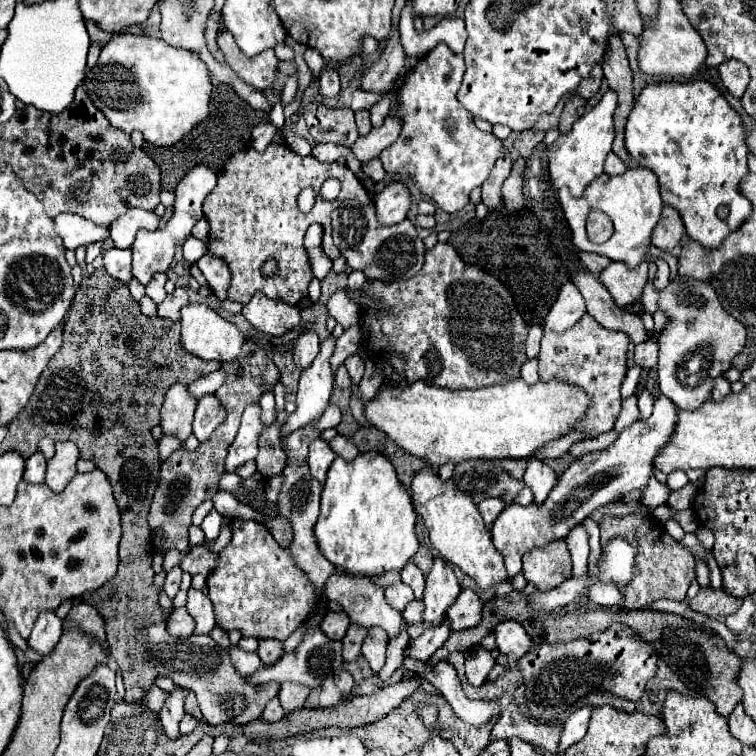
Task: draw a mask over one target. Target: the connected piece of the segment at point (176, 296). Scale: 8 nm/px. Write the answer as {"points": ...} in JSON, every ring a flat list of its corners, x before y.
{"points":[[177,287,173,295,167,295,163,303,157,305,157,315,163,319,171,319,171,321,179,321,179,311,183,305,187,305,187,291]]}

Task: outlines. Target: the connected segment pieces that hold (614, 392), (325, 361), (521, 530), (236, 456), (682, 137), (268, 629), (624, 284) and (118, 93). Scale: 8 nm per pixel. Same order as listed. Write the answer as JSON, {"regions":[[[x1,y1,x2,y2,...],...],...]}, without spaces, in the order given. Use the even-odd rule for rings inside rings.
{"regions":[[[583,315,583,319,567,329,565,333,547,331,541,339,541,353,539,353,539,377,541,381,549,383,551,379,559,379,567,385,581,387,587,391,591,403,587,407,585,417,581,423,573,427,573,431,585,431,589,439,597,437,599,433,611,431,615,427,615,419,621,411,621,383,627,373,627,351,629,339,623,331,611,331,599,325,591,315]],[[333,337,323,341,321,351,311,363,311,367,301,373,299,391,297,391,297,409,295,413,287,415,285,423,279,429,279,439,285,439,297,429,319,421,319,417,327,409,331,391,333,391,333,373,329,365,333,347,335,347]],[[659,395,655,399,653,415,647,421,637,421,631,427,623,429,619,439,605,451,595,451,577,459,559,477,557,487,551,491,541,507,535,507,533,503,527,507,507,505,507,509,495,519,495,527,491,527,493,545,505,559,507,579,511,581,521,571,521,557,529,549,543,547,557,539,565,539,567,533,585,517,589,517,597,507,617,501,631,491,647,487,647,479,655,471,655,455,663,451,663,447,675,435,675,423,677,407,665,395]],[[251,405,243,411,241,427,225,459,225,473,235,473,241,465,257,457,257,439,263,431,263,425,259,421,259,411,261,411,259,405]],[[707,81,687,83,657,83,647,85,635,101,635,107,627,119,625,145,629,155,643,167,651,169,659,179,659,191,663,203,675,207,685,223,687,235,699,241,703,247,719,247,727,235,737,231,753,211,751,201,739,191,741,179,749,173,747,145,739,115,729,107,721,93]],[[233,519,231,527,233,539,219,553,217,569,207,577,217,627,227,633,241,631,243,637,285,641,313,611,315,587,263,523]],[[615,261,605,271,601,271,599,281,607,287,607,291,611,293,619,307,627,307,641,297,647,285,647,269,649,269,647,261,643,261,635,269,629,269,625,263]],[[115,33,101,49,97,65,85,75,87,95,109,123,125,133,141,131,145,141,171,147,207,119,213,83,207,65,197,53,175,49,163,39]]]}

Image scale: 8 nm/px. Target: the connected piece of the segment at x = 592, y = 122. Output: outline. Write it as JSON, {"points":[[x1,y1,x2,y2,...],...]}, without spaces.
{"points":[[607,89,599,103,579,117,571,129,571,133,561,135,551,147,549,147,549,175,555,187,569,187,573,197,583,195,585,187,605,173,605,159,611,153,611,145,615,139,613,129,613,111,617,107,617,95,615,91]]}

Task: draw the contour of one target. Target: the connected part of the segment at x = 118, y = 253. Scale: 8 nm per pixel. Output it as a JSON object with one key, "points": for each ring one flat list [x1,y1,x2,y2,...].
{"points":[[109,249,103,253,103,265,111,277,121,283,129,283,133,279,131,269,131,249]]}

